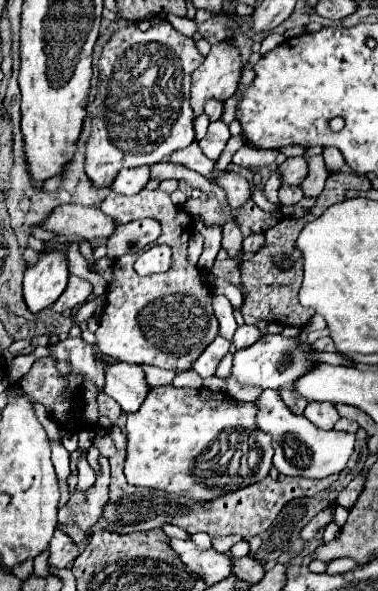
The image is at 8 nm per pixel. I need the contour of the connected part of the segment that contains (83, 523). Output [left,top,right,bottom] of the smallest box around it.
[59,457,109,531]

